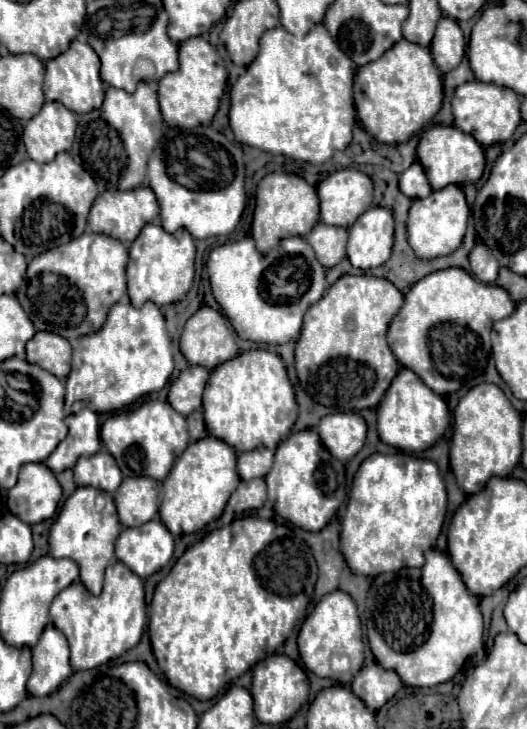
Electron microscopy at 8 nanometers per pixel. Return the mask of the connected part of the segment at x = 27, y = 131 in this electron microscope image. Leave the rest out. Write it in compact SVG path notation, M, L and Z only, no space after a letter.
M46 102L24 126L24 146L34 162L50 162L56 154L72 148L76 116L60 102Z

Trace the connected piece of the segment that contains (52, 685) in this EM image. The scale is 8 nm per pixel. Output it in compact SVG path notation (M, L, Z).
M52 622L44 628L44 634L32 648L32 664L34 668L26 684L26 690L32 696L52 694L72 674L68 662L68 642Z

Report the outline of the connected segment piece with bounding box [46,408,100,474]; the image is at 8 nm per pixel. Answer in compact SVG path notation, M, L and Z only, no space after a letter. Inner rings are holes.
M84 408L78 414L66 416L64 422L68 426L68 436L46 460L46 466L56 474L74 468L80 456L92 456L100 450L100 424L92 410Z

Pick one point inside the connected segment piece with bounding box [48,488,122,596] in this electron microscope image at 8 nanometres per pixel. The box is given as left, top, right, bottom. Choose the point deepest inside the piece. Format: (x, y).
(80, 532)

